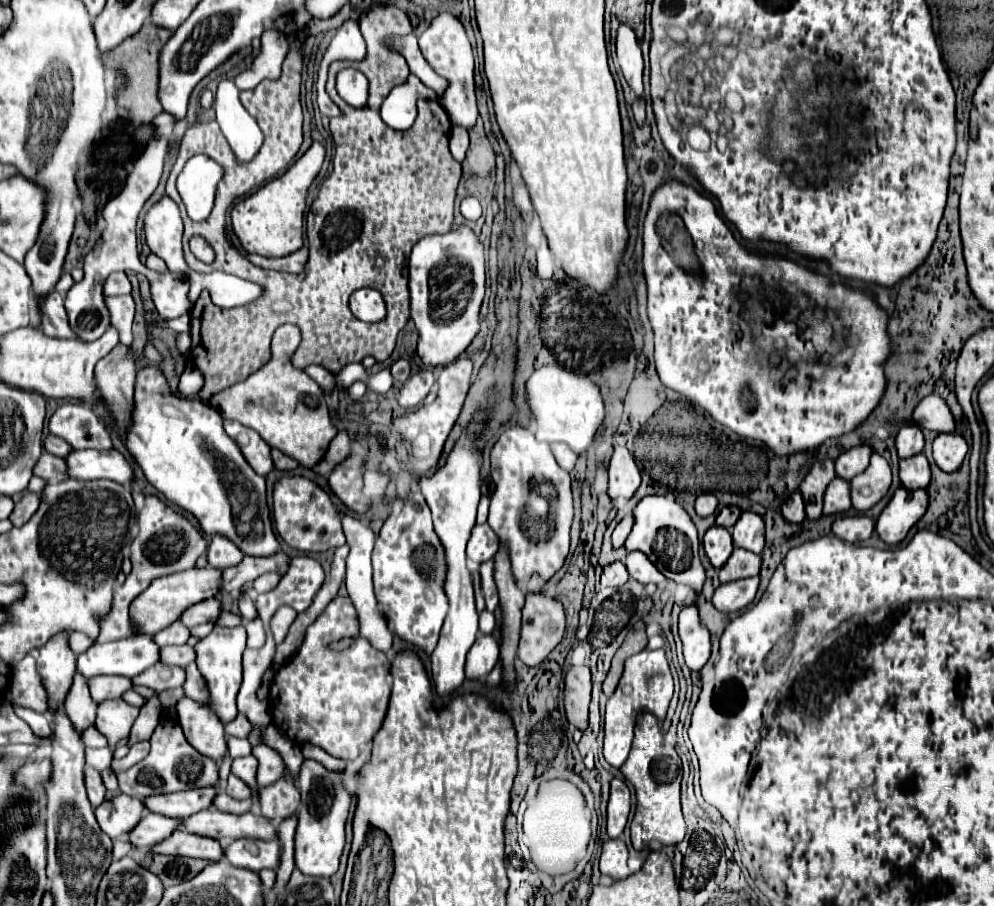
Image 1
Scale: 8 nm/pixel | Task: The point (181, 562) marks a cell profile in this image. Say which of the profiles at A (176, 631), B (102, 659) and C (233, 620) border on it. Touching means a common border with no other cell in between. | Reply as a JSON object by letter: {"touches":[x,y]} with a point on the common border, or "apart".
{"A":"apart","B":{"touches":[115,640]},"C":"apart"}

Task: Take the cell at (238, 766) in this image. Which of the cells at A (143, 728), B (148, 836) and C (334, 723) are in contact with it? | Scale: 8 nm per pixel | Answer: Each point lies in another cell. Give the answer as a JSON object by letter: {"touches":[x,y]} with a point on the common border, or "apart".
{"A":"apart","B":"apart","C":"apart"}

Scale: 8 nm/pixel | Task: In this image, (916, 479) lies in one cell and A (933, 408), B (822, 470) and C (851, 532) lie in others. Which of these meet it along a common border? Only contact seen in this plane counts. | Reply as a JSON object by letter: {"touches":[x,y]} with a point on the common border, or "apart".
{"A":"apart","B":"apart","C":"apart"}

